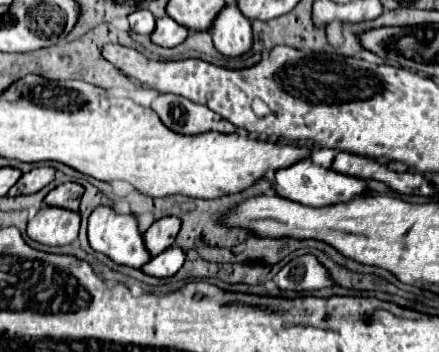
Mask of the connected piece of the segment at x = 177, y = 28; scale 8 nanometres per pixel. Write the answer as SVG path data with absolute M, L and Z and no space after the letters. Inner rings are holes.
M161 17L157 19L157 27L155 31L151 33L151 39L155 45L161 45L161 47L175 47L179 43L185 41L185 37L189 35L189 29L179 25L177 21L173 21L171 17Z

